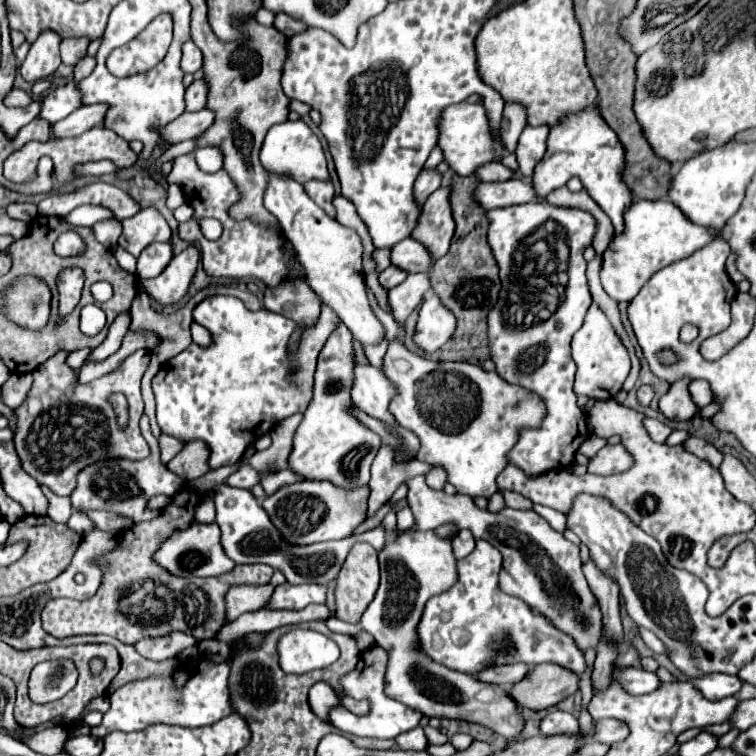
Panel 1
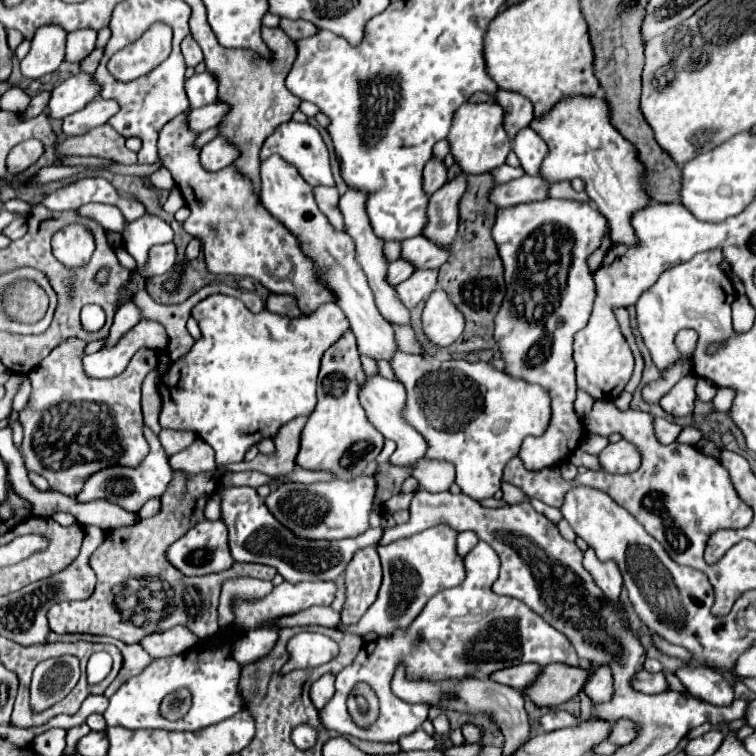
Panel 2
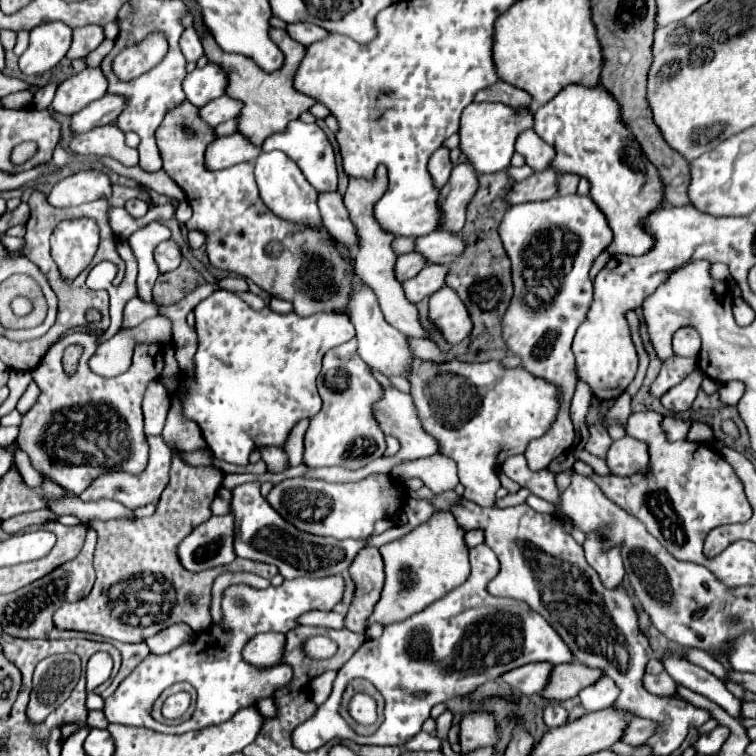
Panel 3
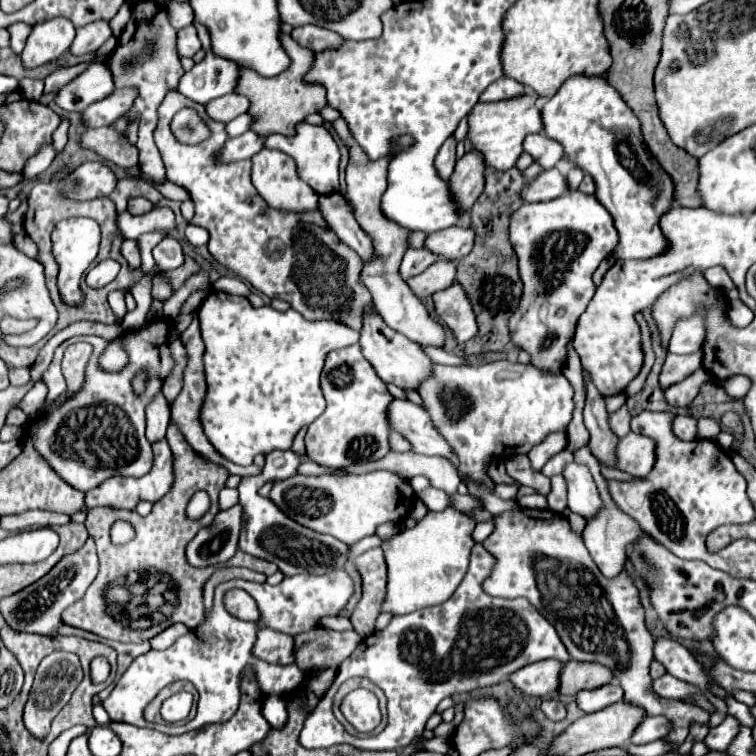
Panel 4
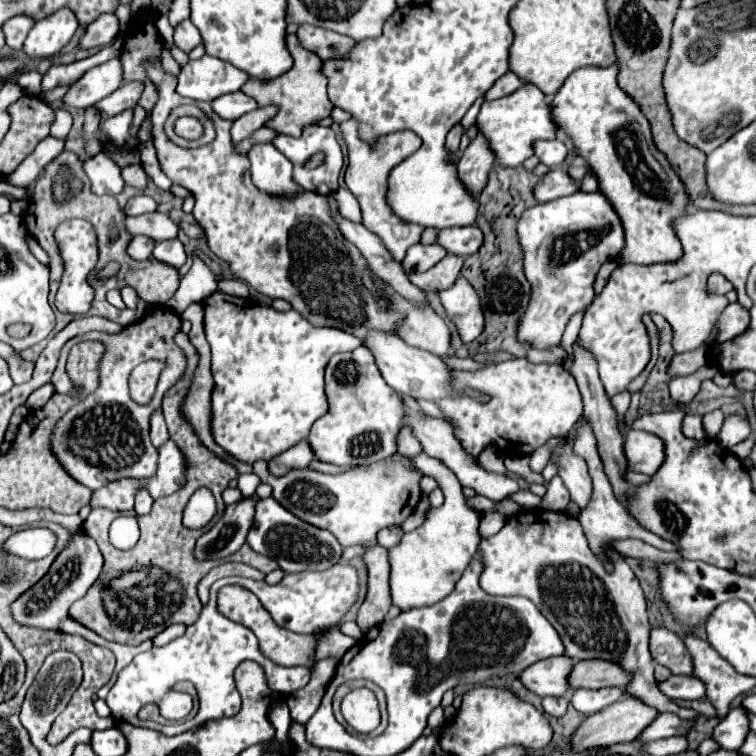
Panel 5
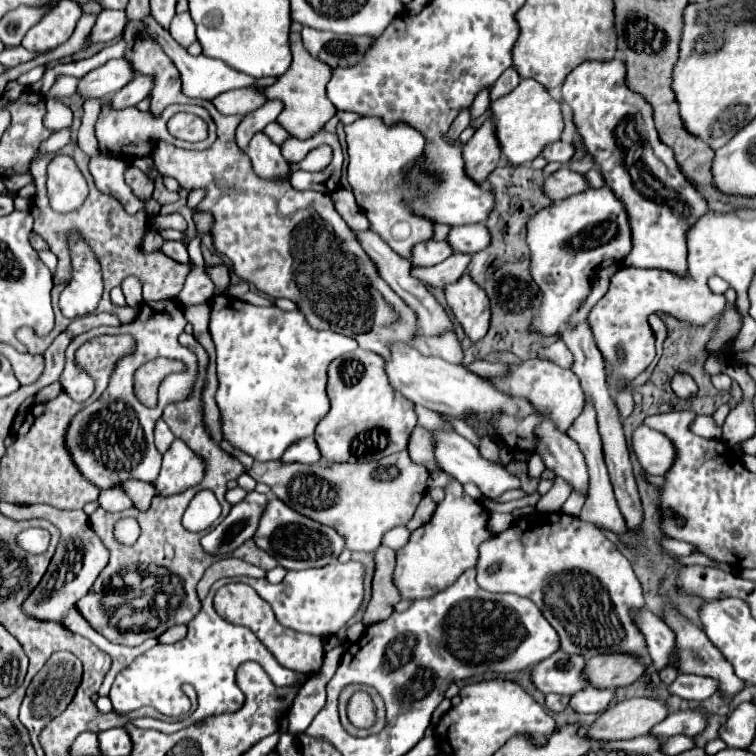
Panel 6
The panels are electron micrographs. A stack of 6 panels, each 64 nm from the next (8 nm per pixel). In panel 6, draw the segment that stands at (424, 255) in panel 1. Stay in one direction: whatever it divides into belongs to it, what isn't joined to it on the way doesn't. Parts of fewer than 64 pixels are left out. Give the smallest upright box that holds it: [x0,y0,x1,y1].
[446,224,492,254]

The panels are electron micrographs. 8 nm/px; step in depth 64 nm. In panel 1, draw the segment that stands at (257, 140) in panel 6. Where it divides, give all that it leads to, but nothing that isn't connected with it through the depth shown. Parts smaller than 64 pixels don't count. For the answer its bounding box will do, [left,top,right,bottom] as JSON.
[264,172,386,346]

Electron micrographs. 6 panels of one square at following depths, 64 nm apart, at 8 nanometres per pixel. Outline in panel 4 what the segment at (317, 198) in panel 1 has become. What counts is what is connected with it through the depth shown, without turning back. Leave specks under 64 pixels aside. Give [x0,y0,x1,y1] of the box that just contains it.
[320,192,376,260]

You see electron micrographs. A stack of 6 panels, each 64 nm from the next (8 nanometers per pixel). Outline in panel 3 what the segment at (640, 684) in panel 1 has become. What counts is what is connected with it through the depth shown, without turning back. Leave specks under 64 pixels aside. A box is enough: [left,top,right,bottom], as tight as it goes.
[644,672,678,696]

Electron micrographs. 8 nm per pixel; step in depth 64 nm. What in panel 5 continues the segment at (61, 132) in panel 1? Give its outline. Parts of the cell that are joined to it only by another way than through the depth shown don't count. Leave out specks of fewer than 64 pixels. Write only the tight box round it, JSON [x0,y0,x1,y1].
[96,82,144,118]

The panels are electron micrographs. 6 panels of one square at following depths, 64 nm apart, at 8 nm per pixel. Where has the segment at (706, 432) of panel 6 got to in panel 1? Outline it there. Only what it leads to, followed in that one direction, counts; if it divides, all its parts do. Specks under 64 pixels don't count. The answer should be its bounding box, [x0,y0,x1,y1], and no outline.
[644,418,672,444]

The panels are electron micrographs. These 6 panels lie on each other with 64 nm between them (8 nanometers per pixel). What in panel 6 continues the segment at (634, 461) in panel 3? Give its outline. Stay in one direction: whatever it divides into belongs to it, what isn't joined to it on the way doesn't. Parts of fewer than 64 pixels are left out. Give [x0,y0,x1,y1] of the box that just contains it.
[632,426,676,476]

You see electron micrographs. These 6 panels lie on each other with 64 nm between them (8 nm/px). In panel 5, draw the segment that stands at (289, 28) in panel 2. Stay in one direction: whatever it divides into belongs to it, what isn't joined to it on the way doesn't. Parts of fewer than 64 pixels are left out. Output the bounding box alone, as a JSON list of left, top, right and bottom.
[296,24,356,60]

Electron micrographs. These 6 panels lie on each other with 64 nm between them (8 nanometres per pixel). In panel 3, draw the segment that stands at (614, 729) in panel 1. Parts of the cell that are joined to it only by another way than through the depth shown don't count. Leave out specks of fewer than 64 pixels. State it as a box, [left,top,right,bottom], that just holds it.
[622,716,656,746]

